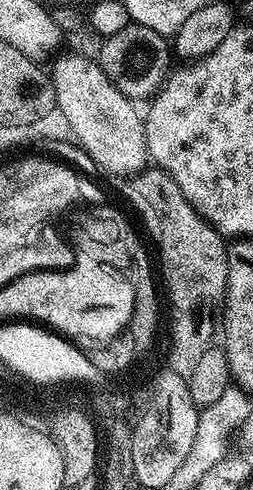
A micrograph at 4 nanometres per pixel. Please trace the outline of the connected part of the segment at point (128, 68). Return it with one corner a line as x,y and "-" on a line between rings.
129,22
124,29
117,33
103,37
98,55
100,68
106,76
133,102
140,102
140,99
151,97
161,87
169,73
168,52
170,56
169,41
158,30
150,30
150,26
133,24

